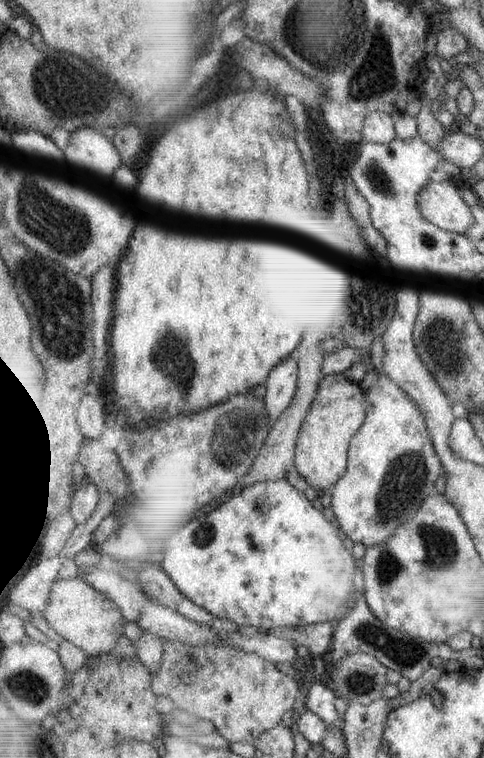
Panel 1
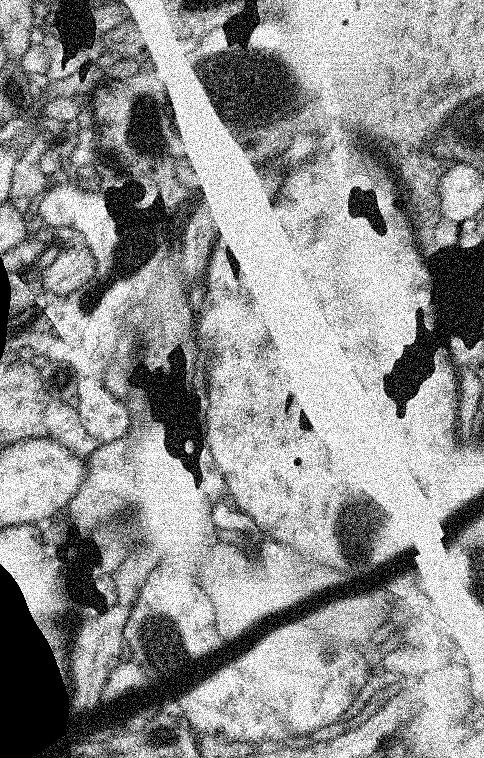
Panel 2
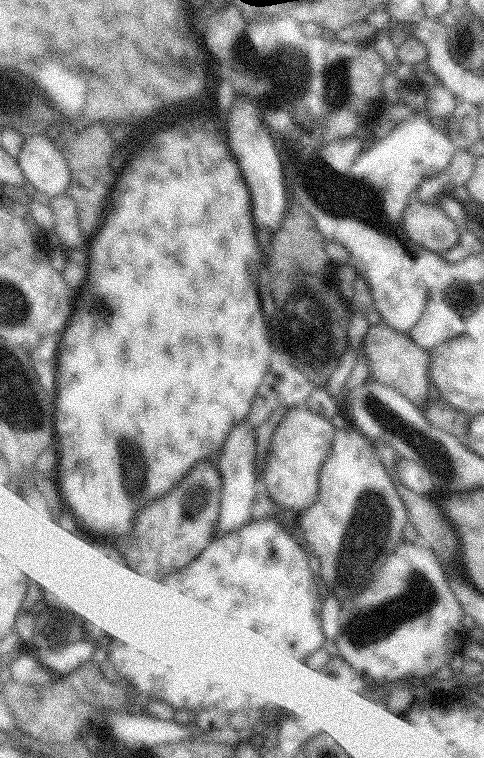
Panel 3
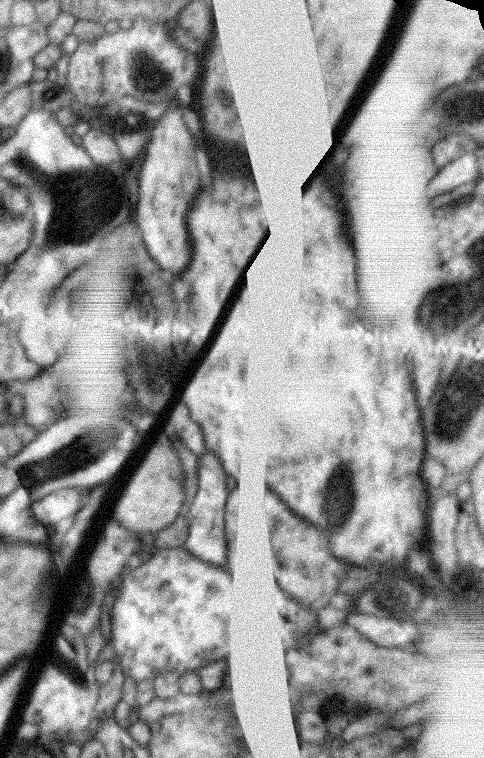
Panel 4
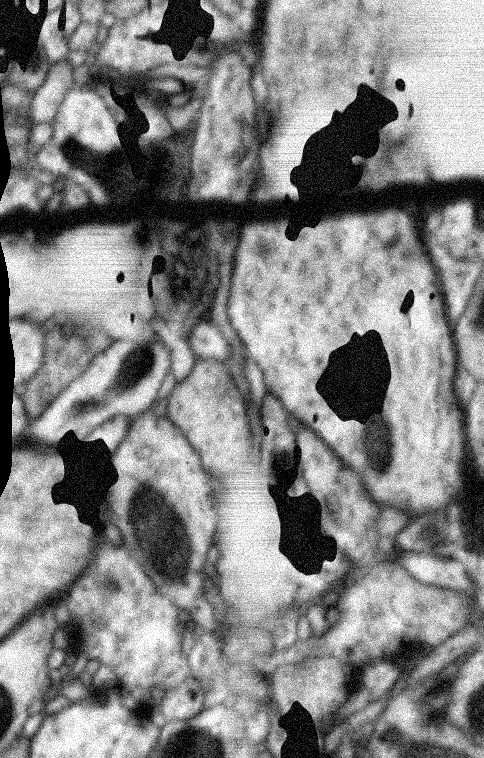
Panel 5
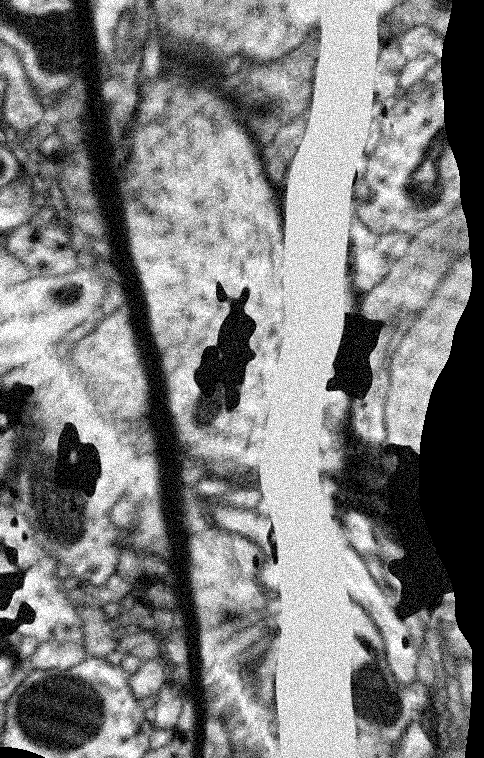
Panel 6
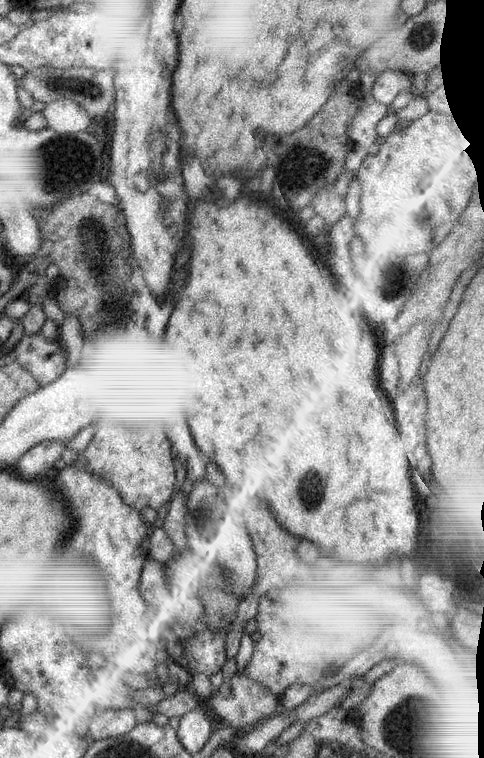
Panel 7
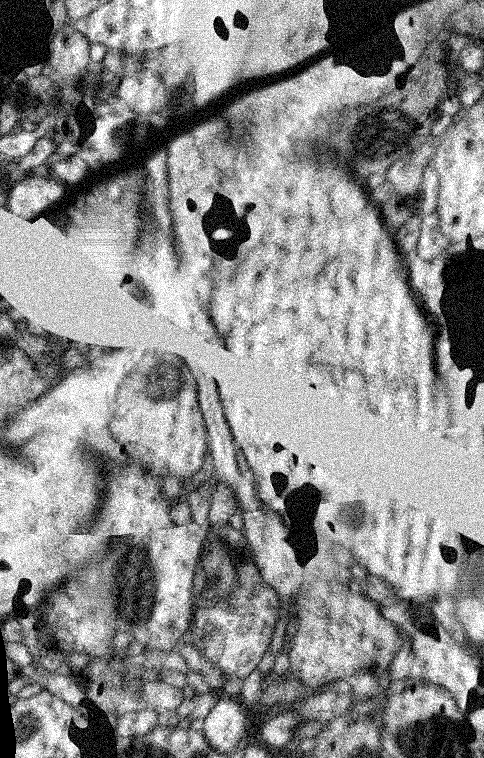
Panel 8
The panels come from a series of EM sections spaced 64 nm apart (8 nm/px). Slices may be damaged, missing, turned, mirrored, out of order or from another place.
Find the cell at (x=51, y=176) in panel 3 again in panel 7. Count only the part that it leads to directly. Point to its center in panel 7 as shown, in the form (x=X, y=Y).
(x=365, y=132)

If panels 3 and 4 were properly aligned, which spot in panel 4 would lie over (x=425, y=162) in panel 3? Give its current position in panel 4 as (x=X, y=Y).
(x=25, y=169)

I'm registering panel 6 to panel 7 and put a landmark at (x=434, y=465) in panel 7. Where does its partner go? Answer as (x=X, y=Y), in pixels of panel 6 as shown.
(x=384, y=437)

